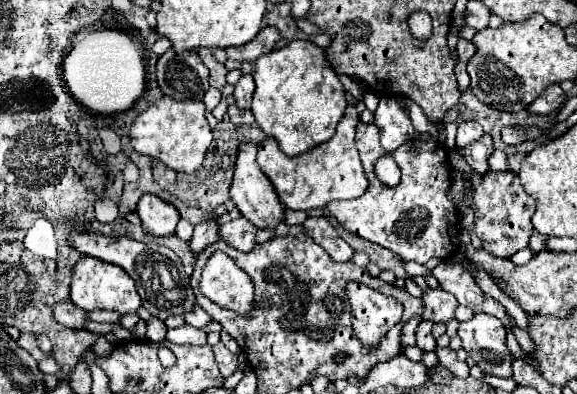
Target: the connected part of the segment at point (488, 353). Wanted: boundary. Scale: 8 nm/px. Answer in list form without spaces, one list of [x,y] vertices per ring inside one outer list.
[[[478,312],[472,320],[460,322],[458,336],[462,348],[484,374],[498,378],[512,376],[514,356],[506,346],[506,328],[498,318]]]

